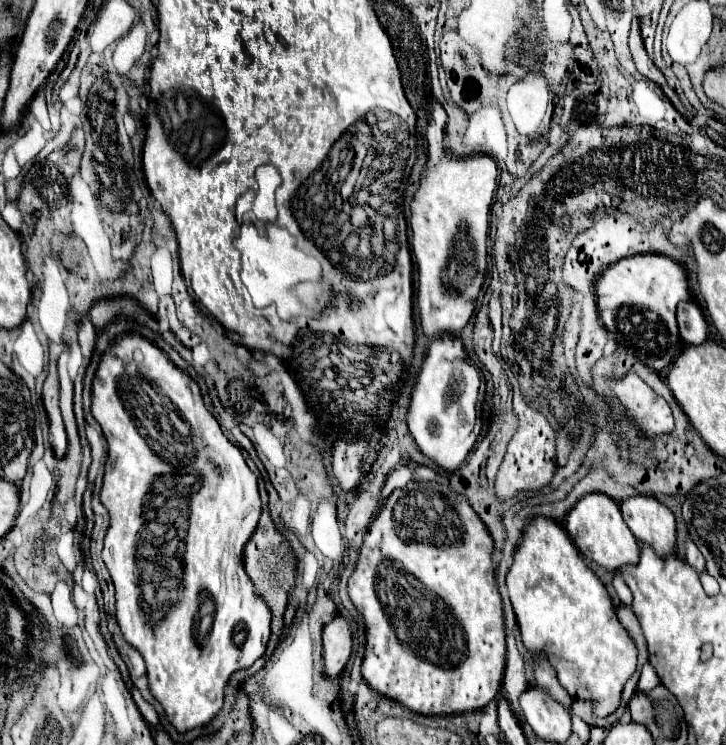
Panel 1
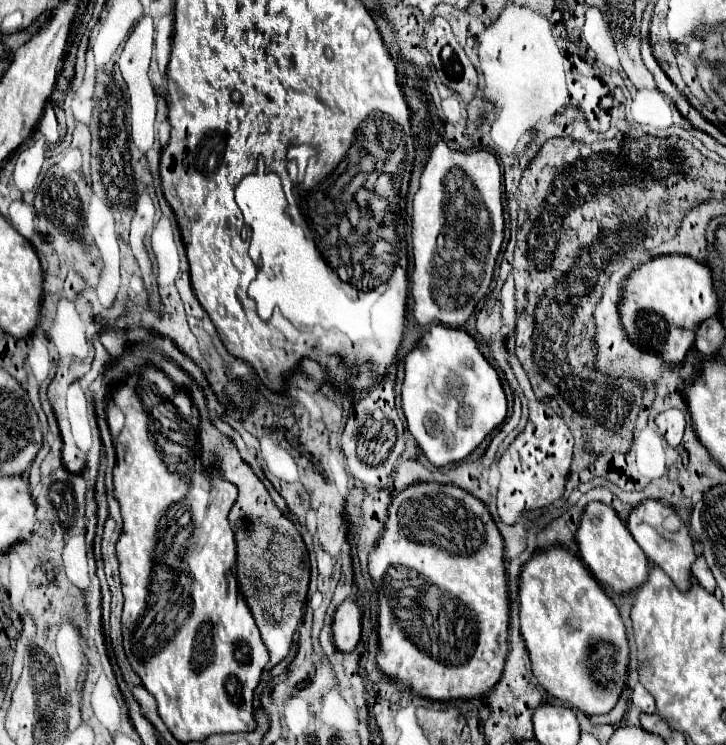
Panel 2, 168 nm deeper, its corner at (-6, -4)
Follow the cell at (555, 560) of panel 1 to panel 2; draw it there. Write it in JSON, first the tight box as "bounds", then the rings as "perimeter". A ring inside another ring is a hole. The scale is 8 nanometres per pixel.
{"bounds":[520,547,630,715],"perimeter":[[[550,547],[524,565],[520,575],[520,623],[532,661],[532,673],[550,695],[570,703],[586,715],[604,715],[612,711],[626,685],[630,661],[626,629],[612,599],[576,555],[562,547]]]}

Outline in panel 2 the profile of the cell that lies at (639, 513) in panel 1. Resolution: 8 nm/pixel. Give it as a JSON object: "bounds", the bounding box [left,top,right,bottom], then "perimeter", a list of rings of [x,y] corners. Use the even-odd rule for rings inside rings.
{"bounds":[626,499,696,591],"perimeter":[[[646,499],[646,501],[640,501],[632,511],[630,511],[630,517],[626,521],[626,527],[628,531],[632,533],[632,537],[636,539],[636,543],[642,547],[642,551],[646,553],[646,557],[658,565],[660,569],[664,569],[664,573],[674,581],[674,585],[680,589],[680,591],[688,591],[690,585],[692,585],[692,573],[690,573],[690,565],[694,563],[696,559],[696,553],[694,553],[694,539],[690,535],[690,529],[678,519],[678,521],[670,521],[668,517],[668,507],[658,503],[658,501],[652,501],[652,499]]]}

